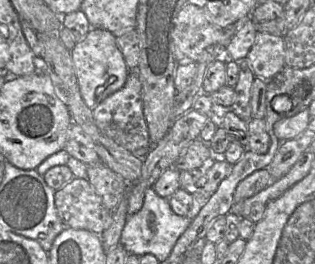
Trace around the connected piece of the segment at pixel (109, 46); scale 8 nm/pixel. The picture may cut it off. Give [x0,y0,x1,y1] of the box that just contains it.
[71,28,130,110]

